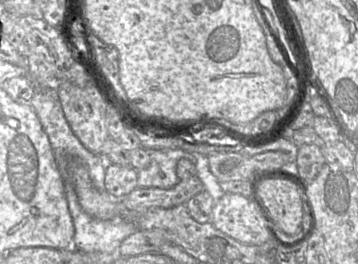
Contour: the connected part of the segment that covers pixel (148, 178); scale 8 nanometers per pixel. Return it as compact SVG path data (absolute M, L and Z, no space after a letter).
M181 149L150 151L149 166L137 170L138 187L170 189L180 181L176 174L177 162L182 158L195 160L194 154Z

